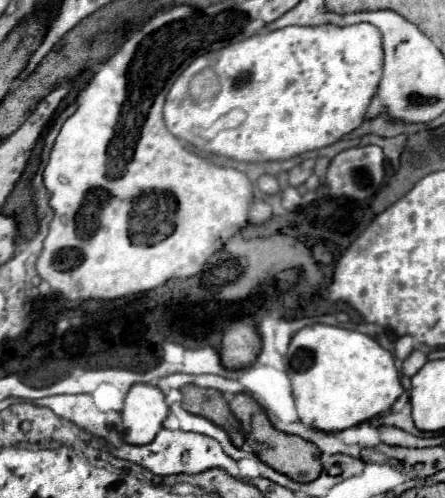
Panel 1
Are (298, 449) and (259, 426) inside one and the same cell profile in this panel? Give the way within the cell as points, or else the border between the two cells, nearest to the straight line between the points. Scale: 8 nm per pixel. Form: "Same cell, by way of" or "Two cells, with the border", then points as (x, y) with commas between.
Same cell, by way of (276, 440)

